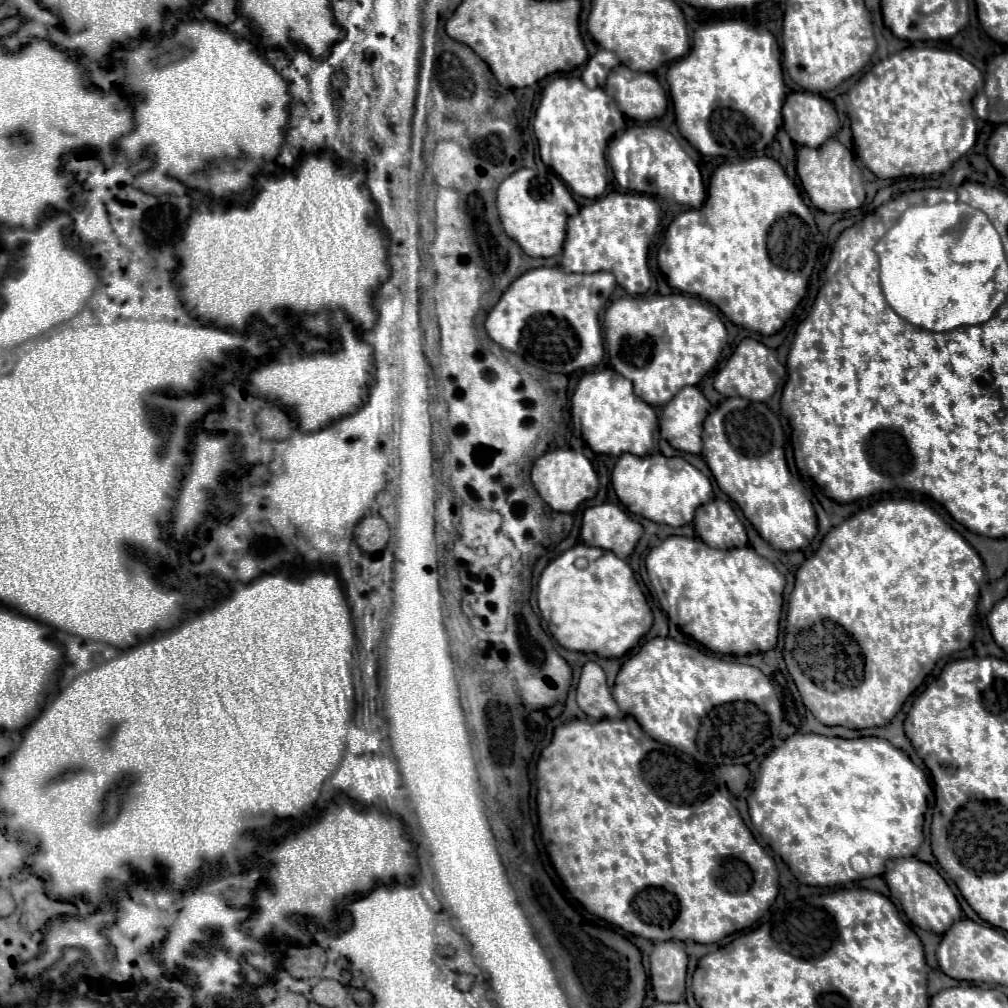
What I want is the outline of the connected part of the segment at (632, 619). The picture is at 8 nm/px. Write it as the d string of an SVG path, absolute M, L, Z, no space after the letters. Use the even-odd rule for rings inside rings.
M577 544L557 556L553 562L547 564L539 578L539 588L537 588L537 602L543 620L547 622L551 634L555 640L567 648L567 650L579 650L579 652L593 652L603 658L621 658L625 656L651 628L653 616L651 608L647 604L645 594L639 588L639 582L635 580L635 574L631 566L617 558L613 552L601 550L601 548L591 548L585 544ZM577 558L585 558L587 566L579 568L575 566Z

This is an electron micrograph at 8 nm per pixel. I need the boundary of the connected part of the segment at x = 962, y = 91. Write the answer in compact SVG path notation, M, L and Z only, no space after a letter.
M909 46L877 62L846 95L861 162L879 178L943 174L976 142L972 100L983 84L983 74L954 49Z

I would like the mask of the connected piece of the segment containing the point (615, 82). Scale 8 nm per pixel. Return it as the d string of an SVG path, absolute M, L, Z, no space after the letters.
M623 64L609 72L605 92L617 102L625 116L637 122L657 120L667 108L667 96L657 78L653 74L629 70Z

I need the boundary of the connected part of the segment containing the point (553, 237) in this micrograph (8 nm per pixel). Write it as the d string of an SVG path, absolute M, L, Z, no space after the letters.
M519 168L499 184L497 210L507 236L511 236L527 256L551 258L561 254L567 236L567 218L577 214L579 208L555 172Z

